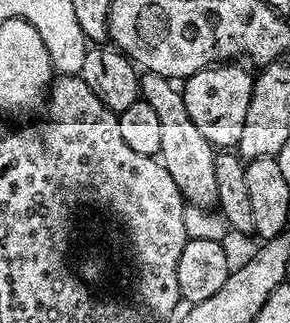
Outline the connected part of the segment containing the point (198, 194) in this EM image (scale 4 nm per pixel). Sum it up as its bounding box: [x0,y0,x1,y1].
[140,73,217,209]

